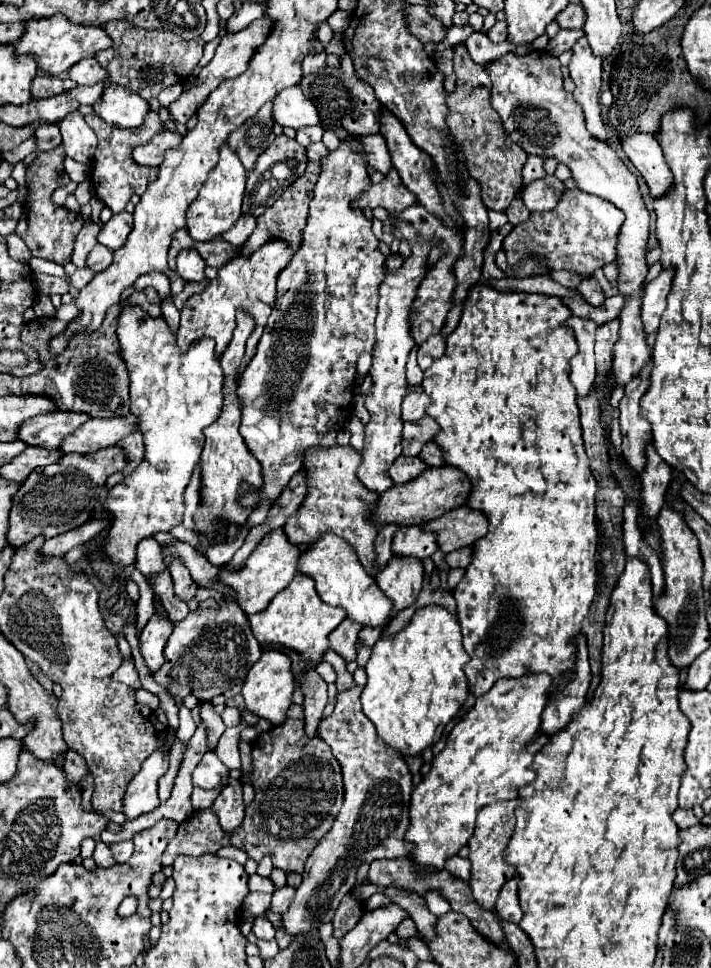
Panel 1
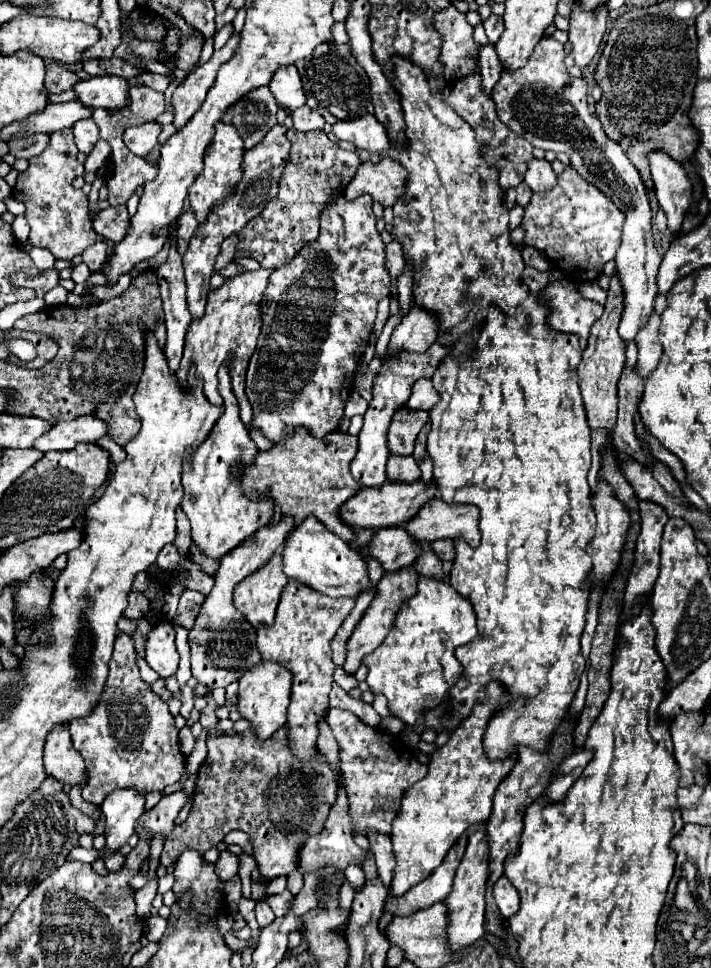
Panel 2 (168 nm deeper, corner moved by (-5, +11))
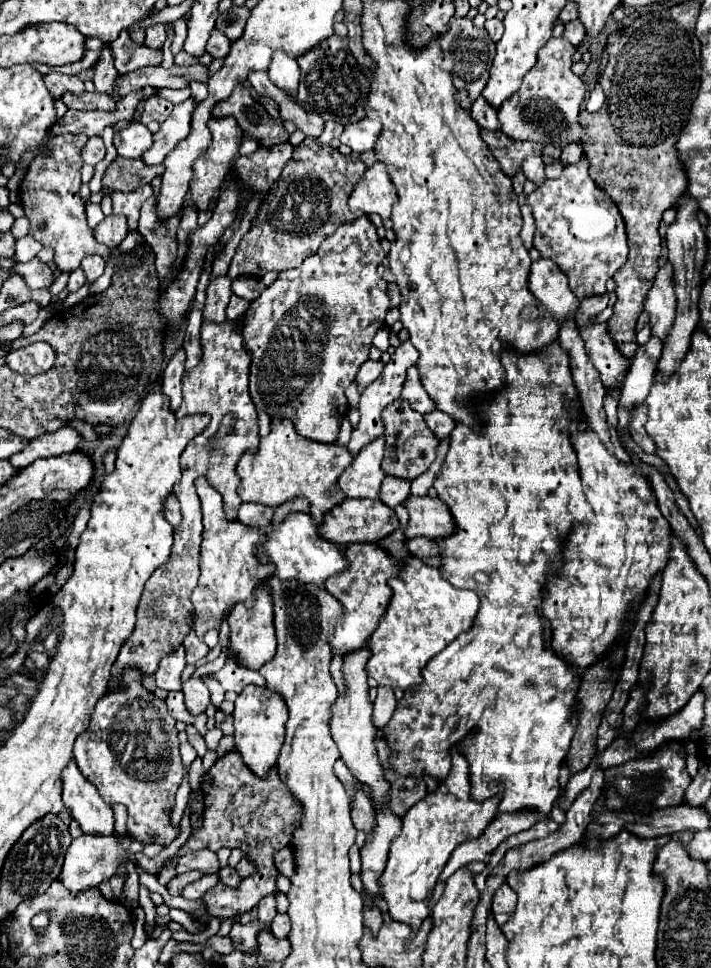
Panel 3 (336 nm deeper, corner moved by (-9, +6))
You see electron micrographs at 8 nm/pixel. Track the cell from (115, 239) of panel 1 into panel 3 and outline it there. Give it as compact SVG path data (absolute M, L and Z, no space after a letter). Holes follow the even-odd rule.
M110 215L110 217L104 217L98 227L94 229L94 235L100 243L108 245L108 247L118 247L124 237L128 235L128 223L126 223L126 217L122 215Z

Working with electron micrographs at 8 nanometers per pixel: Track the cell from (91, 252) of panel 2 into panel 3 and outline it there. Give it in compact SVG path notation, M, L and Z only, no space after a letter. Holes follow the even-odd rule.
M90 255L90 257L84 257L82 259L82 265L80 265L82 269L84 269L84 273L86 273L86 281L96 281L102 273L104 273L104 267L106 267L106 263L104 263L104 259L102 257L98 257L98 255Z

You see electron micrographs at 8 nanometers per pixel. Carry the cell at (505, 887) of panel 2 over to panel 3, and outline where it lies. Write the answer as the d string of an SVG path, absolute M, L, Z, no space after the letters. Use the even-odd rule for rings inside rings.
M502 883L492 897L492 913L494 913L494 919L498 925L504 925L508 921L510 913L514 911L514 905L516 905L514 891L510 889L508 883Z

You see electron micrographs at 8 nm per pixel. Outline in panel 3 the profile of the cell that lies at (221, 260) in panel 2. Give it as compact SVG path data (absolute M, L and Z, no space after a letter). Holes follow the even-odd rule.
M220 275L214 277L214 281L208 287L208 297L206 297L206 307L204 307L204 319L210 319L214 323L222 323L226 319L226 307L228 299L232 295L230 291L230 277Z

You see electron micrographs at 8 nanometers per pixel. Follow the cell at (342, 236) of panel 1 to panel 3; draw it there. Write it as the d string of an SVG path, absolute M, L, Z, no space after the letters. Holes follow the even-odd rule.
M362 215L352 223L340 225L334 235L322 241L318 253L302 261L302 265L280 271L278 279L250 303L244 313L246 321L242 333L246 349L252 349L250 395L256 411L290 419L302 437L324 443L334 443L338 439L340 423L348 411L344 391L354 381L358 367L368 359L376 331L384 327L388 283L376 273L378 261L384 261L384 257L386 253L380 247L374 223Z

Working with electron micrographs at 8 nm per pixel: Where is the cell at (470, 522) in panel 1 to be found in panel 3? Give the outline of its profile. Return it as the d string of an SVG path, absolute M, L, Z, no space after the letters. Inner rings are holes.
M408 497L406 501L408 513L410 513L410 523L406 527L406 537L428 537L428 539L438 539L438 537L448 537L454 533L454 517L450 517L450 509L444 501L438 497Z

